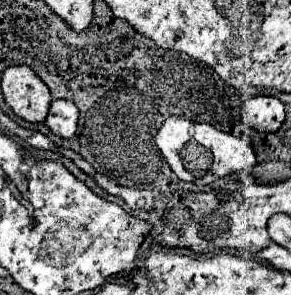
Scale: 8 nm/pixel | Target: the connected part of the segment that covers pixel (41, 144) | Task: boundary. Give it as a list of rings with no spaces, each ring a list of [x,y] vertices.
[[[33,132],[31,136],[29,136],[29,146],[33,146],[33,148],[37,148],[37,150],[57,150],[57,152],[61,152],[61,148],[57,146],[57,144],[53,144],[45,134],[41,134],[41,132]]]

